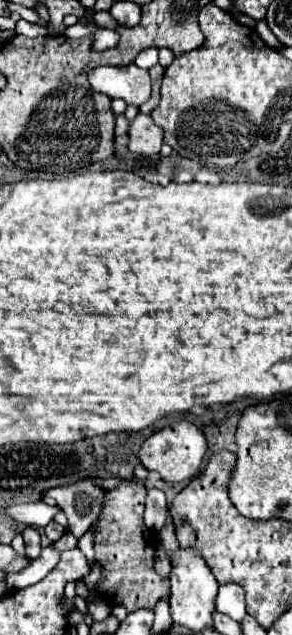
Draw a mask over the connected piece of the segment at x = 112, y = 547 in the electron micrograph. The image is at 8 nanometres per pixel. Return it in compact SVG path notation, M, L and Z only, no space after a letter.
M122 480L116 488L106 490L94 530L96 562L104 568L102 580L96 584L96 590L112 604L124 604L128 612L134 612L134 608L154 608L158 598L168 596L170 592L168 580L162 580L152 566L152 558L156 552L156 534L152 534L144 526L144 504L144 484Z

